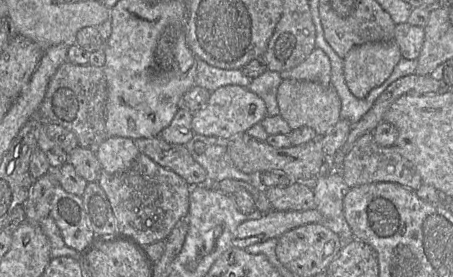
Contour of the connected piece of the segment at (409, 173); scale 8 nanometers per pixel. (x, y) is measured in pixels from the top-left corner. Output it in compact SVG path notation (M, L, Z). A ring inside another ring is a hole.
M372 133L365 134L357 140L353 148L345 156L341 175L349 189L370 183L397 183L413 191L423 184L421 176L414 165L404 158L394 147L379 146Z

